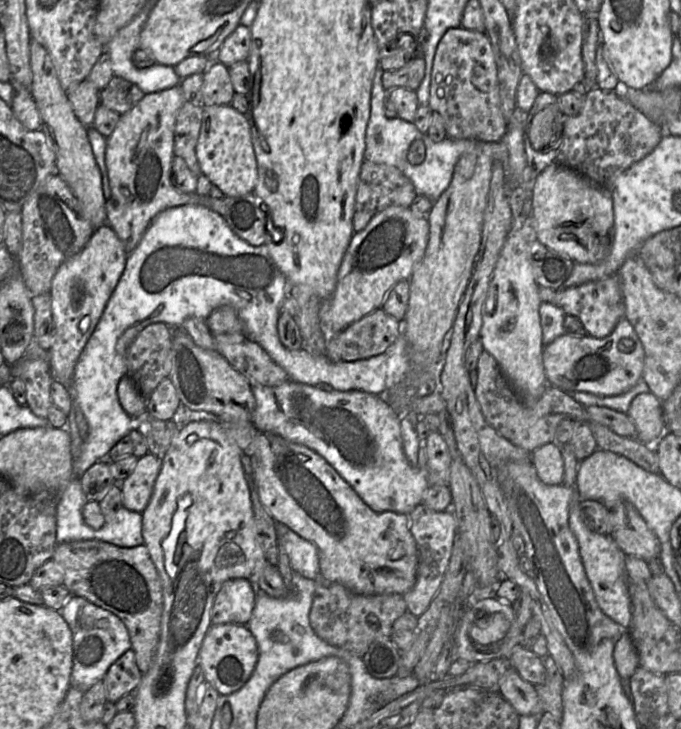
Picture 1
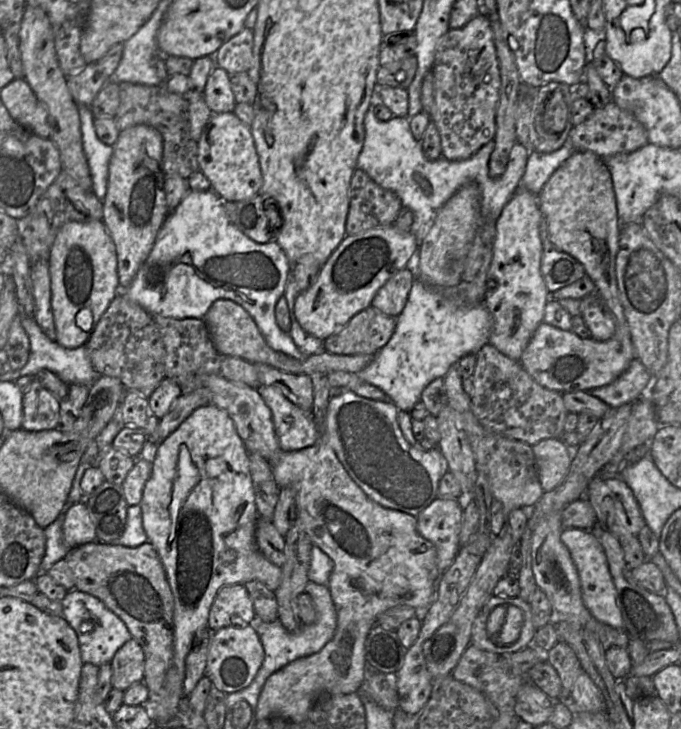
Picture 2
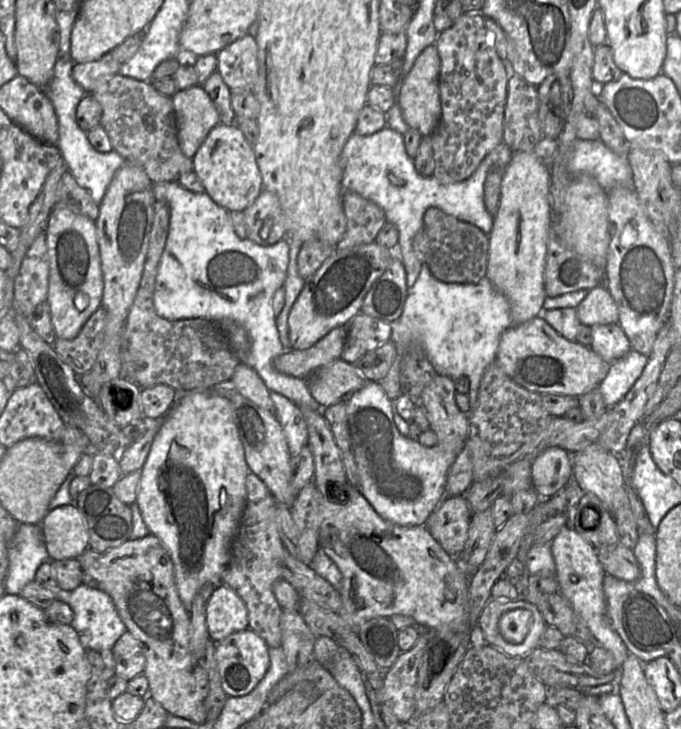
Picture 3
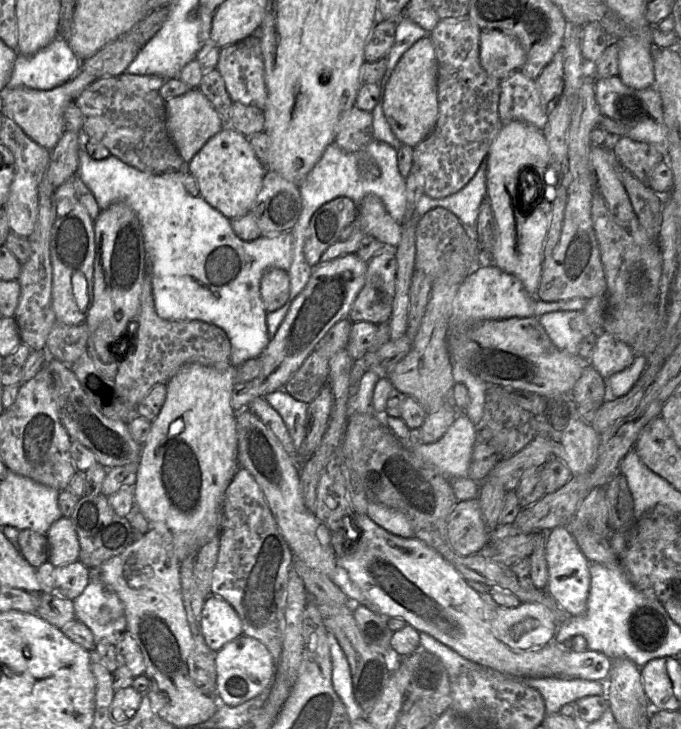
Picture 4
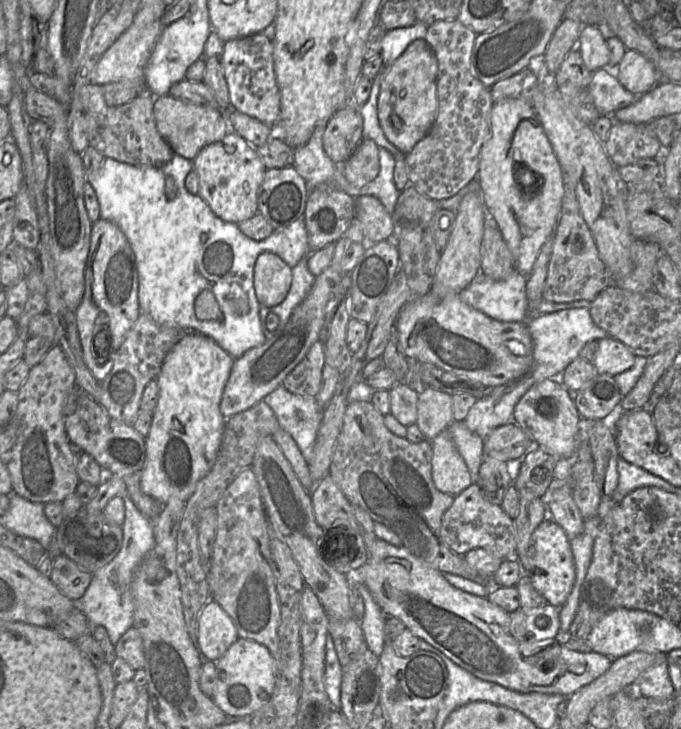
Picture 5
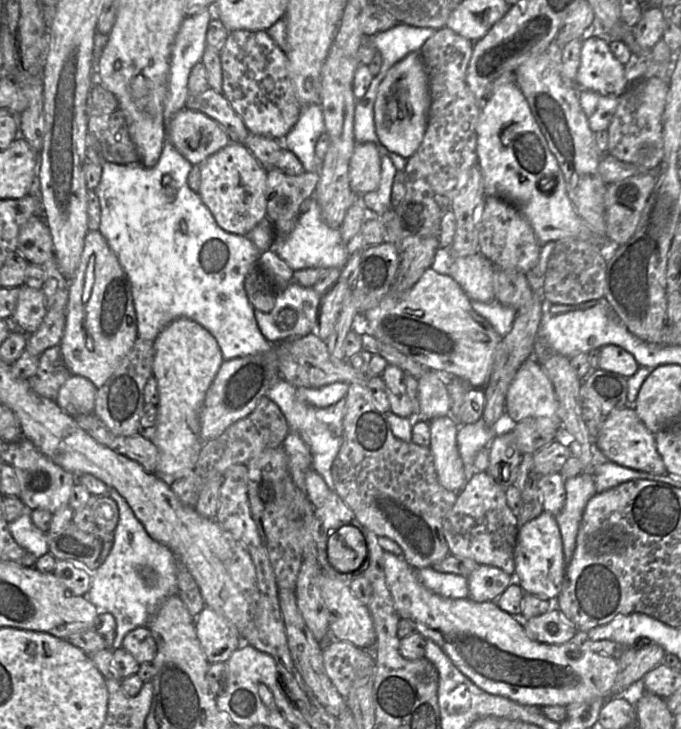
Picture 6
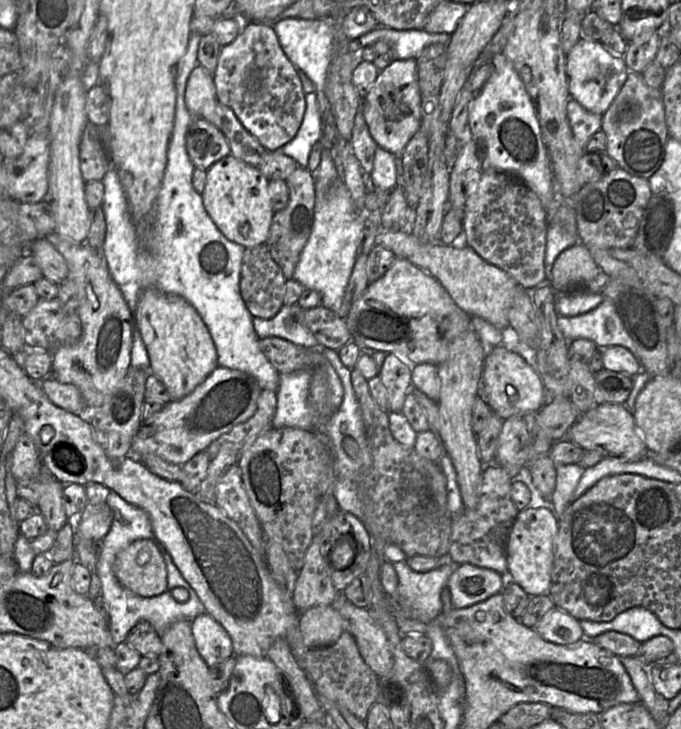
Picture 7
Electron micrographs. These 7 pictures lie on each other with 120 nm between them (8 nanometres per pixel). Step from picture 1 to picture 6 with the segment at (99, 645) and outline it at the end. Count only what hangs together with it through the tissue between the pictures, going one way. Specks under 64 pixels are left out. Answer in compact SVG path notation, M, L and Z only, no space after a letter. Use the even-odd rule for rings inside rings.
M110 489L108 495L118 505L119 521L116 529L113 531L114 542L111 551L104 563L92 573L92 584L86 597L99 611L109 612L115 618L116 630L112 648L118 649L122 647L122 641L129 631L138 627L147 626L150 618L161 603L166 598L178 594L178 561L173 552L167 546L157 542L149 536L127 501L116 490ZM140 566L148 566L153 570L154 582L146 582L146 580L139 575Z

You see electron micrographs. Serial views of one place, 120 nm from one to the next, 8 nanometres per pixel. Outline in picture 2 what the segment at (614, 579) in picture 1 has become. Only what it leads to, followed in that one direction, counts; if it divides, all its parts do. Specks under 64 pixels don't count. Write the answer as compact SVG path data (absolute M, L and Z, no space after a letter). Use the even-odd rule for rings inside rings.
M566 528L561 533L561 541L570 551L572 560L577 568L582 599L587 609L598 621L615 629L625 631L622 613L617 603L617 591L610 573L605 551L599 540L591 531Z

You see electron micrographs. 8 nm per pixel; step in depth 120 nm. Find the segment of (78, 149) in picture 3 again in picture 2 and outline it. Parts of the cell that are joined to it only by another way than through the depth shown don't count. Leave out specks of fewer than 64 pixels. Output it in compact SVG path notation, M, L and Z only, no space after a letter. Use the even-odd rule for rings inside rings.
M77 105L81 123L83 151L92 179L92 192L103 201L107 193L109 163L113 146L99 140L95 132L94 117L90 107Z

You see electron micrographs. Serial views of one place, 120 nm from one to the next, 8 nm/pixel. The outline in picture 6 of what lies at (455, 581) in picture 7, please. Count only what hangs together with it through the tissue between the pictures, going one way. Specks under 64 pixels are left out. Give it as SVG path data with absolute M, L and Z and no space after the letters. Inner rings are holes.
M479 565L468 577L468 598L475 602L496 601L496 599L515 581L514 576L500 568Z

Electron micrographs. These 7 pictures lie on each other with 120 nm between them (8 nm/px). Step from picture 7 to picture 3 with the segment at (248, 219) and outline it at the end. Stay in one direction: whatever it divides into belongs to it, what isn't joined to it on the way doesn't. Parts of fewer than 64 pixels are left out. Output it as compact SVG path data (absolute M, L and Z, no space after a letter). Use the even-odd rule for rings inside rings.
M235 124L216 125L192 158L193 172L198 176L212 200L227 211L244 211L263 190L253 146Z

